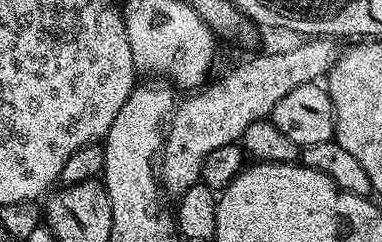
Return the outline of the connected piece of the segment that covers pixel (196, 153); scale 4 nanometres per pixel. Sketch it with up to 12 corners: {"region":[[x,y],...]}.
{"region":[[311,36],[249,59],[176,105],[157,177],[200,181],[205,156],[293,88],[319,82],[336,43]]}

